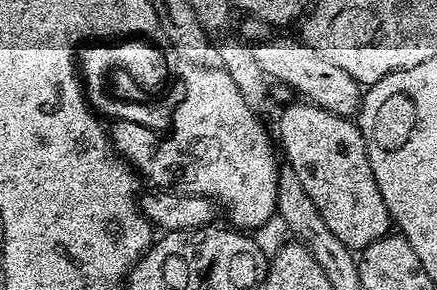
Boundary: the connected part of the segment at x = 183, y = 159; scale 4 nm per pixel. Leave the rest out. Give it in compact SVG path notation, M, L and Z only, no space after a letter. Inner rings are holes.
M194 65L190 72L186 75L186 88L182 91L182 100L176 103L174 110L174 120L171 123L169 131L165 132L164 137L154 147L154 152L151 153L146 147L130 147L124 151L125 158L132 161L133 166L137 168L143 176L147 175L151 179L153 186L158 189L173 189L182 191L186 195L199 195L200 197L208 197L214 200L219 208L226 210L226 215L229 226L234 229L241 229L246 233L254 233L257 227L262 227L271 218L275 218L278 206L276 205L276 189L278 188L278 168L280 166L280 155L276 150L275 140L272 138L272 131L265 127L264 124L258 120L258 115L255 108L244 97L244 93L240 93L240 89L236 89L236 81L232 81L232 77L220 65L213 65L214 67L202 67L206 65Z

